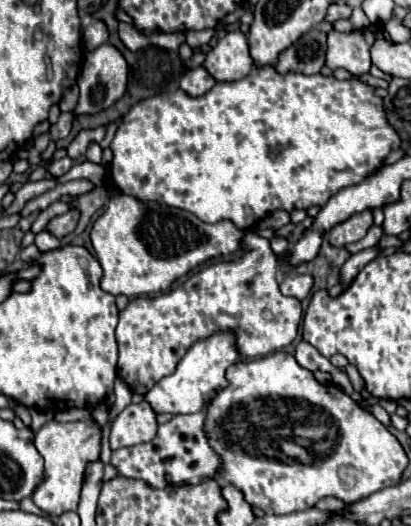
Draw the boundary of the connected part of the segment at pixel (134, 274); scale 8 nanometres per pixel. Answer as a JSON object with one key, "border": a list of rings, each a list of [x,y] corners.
{"border":[[[116,195],[90,231],[96,259],[104,269],[102,289],[114,297],[140,297],[168,291],[178,277],[200,263],[238,251],[242,235],[244,231],[236,229],[230,221],[204,223],[188,211],[154,201],[140,203],[128,195]]]}

